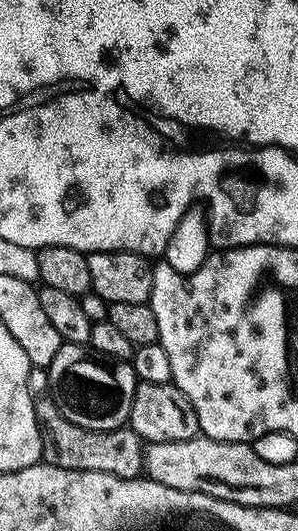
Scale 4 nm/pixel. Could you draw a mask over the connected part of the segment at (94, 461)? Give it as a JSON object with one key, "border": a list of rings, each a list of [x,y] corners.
{"border":[[[32,369],[27,383],[29,384],[31,399],[35,405],[35,414],[39,417],[39,428],[43,432],[42,461],[46,465],[65,468],[66,470],[105,472],[118,478],[137,478],[144,473],[145,446],[134,430],[130,428],[90,430],[65,420],[65,416],[61,416],[57,404],[51,399],[46,369]]]}

